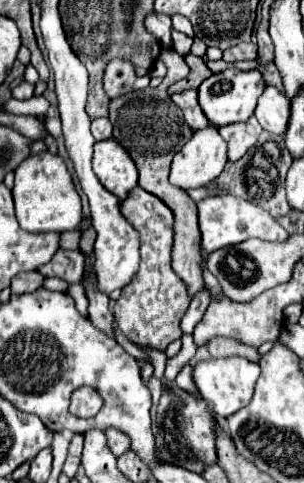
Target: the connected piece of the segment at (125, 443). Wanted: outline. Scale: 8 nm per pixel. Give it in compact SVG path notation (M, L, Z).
M109 429L107 431L107 445L109 445L111 453L115 457L119 457L119 455L123 455L123 453L129 451L129 437L127 435L121 435L121 431Z

